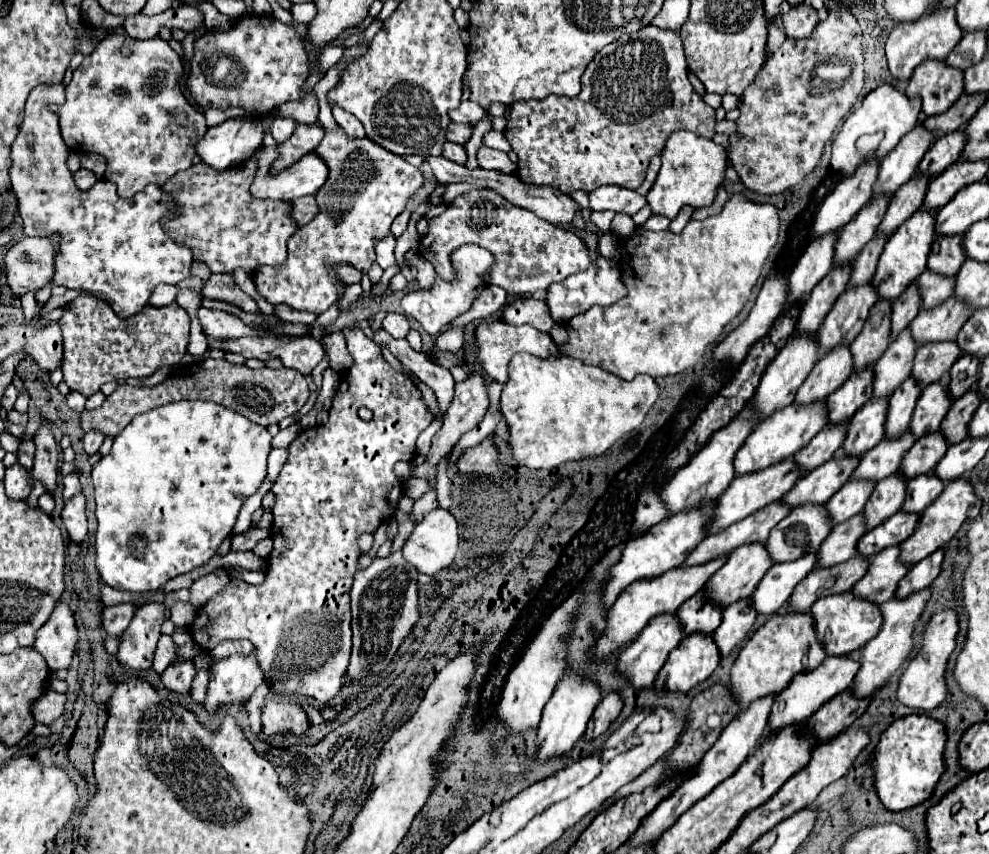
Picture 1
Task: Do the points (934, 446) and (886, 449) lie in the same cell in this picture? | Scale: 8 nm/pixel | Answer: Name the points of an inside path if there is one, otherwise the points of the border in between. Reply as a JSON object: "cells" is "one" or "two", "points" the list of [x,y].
{"cells":"two","points":[[898,473],[902,457],[911,449],[911,446],[913,446],[916,440]]}

